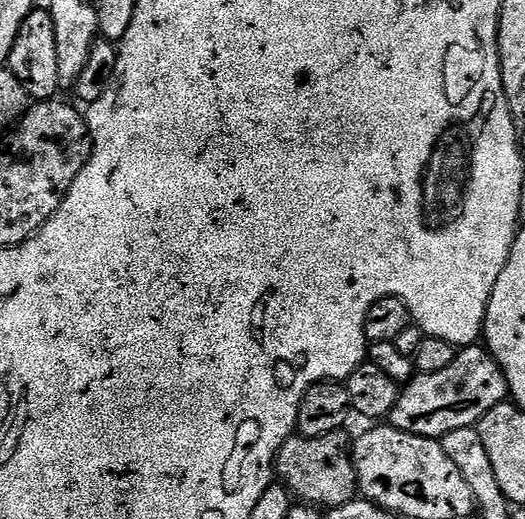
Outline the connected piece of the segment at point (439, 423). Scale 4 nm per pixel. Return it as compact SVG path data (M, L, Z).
M472 345L462 348L456 354L453 365L449 365L449 369L441 369L437 373L428 375L416 374L415 378L410 379L408 383L402 384L397 397L397 405L393 405L390 413L389 423L390 426L401 429L405 433L413 433L426 439L442 440L443 435L453 433L453 429L476 426L482 415L489 413L489 409L508 402L508 399L507 382L501 365L497 365L497 361L491 356L490 351L482 346Z

